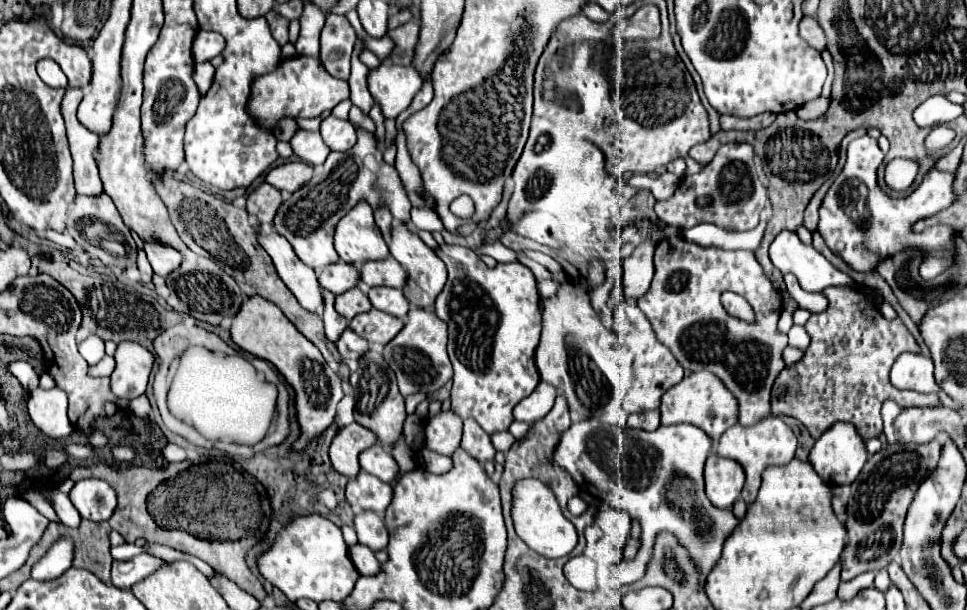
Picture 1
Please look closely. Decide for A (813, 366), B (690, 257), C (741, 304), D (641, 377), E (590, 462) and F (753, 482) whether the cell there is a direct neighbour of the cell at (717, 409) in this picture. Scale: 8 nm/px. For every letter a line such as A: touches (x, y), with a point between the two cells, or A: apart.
A: apart
B: touches (724, 385)
C: apart
D: touches (666, 391)
E: touches (692, 425)
F: touches (724, 432)

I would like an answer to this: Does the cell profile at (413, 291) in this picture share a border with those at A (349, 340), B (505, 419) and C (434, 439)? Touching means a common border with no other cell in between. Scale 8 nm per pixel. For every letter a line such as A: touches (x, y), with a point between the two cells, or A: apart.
A: apart
B: touches (446, 278)
C: apart

